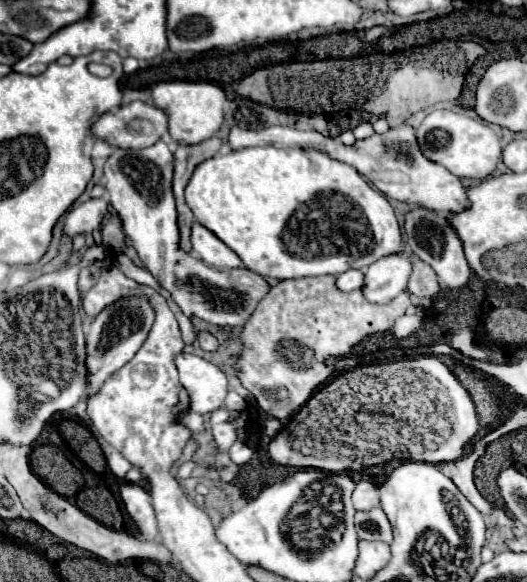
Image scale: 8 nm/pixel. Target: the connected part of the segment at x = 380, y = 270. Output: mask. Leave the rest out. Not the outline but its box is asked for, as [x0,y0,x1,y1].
[362,254,412,304]

